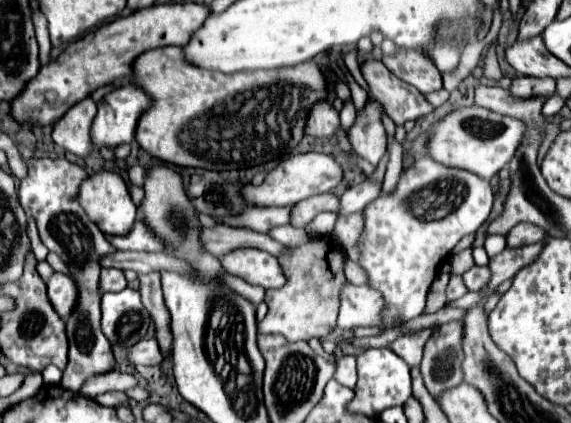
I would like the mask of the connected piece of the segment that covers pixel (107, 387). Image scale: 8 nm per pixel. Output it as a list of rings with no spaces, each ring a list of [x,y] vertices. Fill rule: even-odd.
[[[106,371],[100,375],[92,375],[84,381],[80,393],[84,397],[96,397],[98,393],[106,393],[106,391],[126,391],[130,387],[136,387],[138,381],[126,373],[126,371]]]

